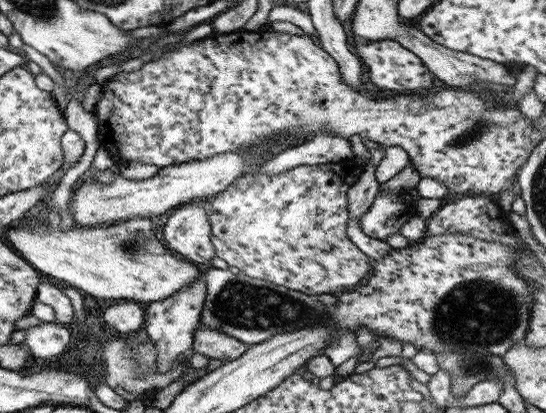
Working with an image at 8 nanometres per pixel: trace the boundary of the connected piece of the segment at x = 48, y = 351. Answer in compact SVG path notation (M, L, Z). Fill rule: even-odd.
M43 323L24 330L24 340L29 351L37 358L59 356L71 342L71 333L63 324Z

